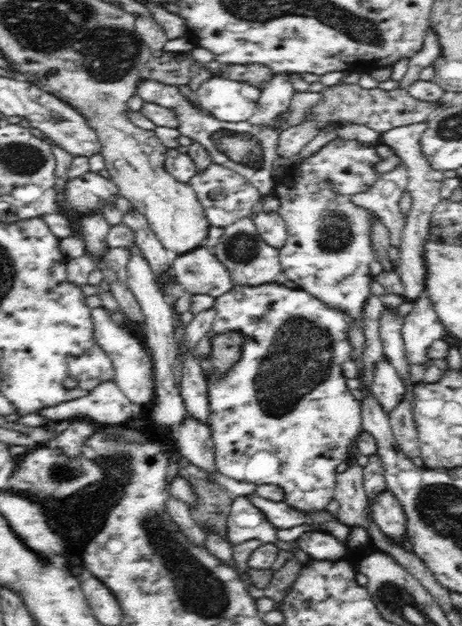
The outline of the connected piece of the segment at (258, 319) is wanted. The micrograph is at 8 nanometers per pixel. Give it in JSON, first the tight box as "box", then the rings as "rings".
{"box":[195,282,362,512],"rings":[[[269,282],[263,285],[233,285],[227,293],[223,293],[215,298],[214,308],[216,318],[213,322],[211,331],[208,331],[198,342],[195,353],[198,356],[207,358],[212,353],[213,335],[217,333],[227,333],[227,331],[238,331],[245,338],[241,360],[237,361],[225,377],[217,379],[206,379],[208,382],[208,400],[209,400],[209,427],[212,433],[215,448],[216,471],[234,479],[235,481],[253,483],[259,485],[277,485],[285,493],[285,503],[297,509],[299,512],[320,512],[325,510],[329,501],[334,499],[334,490],[336,487],[337,465],[345,461],[345,455],[349,450],[349,445],[357,437],[357,433],[362,429],[362,412],[360,401],[354,397],[346,385],[346,378],[343,375],[342,364],[351,360],[353,357],[353,343],[349,341],[349,332],[352,328],[350,317],[336,307],[329,307],[324,301],[313,297],[303,289],[289,288],[277,282]]]}

